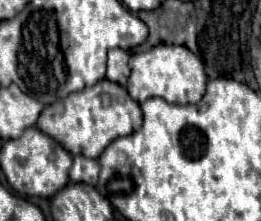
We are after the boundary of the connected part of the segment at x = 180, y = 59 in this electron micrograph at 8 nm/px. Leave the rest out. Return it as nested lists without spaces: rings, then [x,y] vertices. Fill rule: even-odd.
[[[157,45],[145,53],[131,55],[129,67],[131,67],[131,75],[129,75],[127,91],[139,103],[151,97],[161,97],[173,105],[187,105],[187,103],[199,103],[205,93],[207,75],[203,71],[203,63],[187,47]]]

